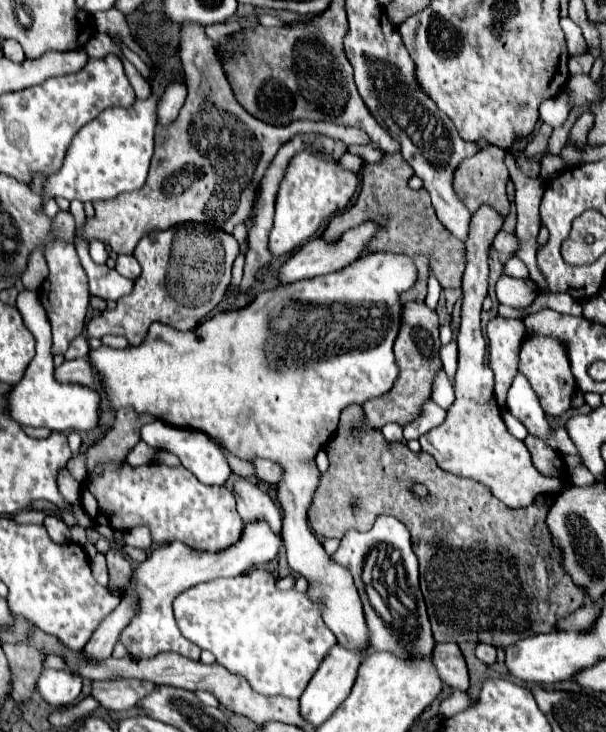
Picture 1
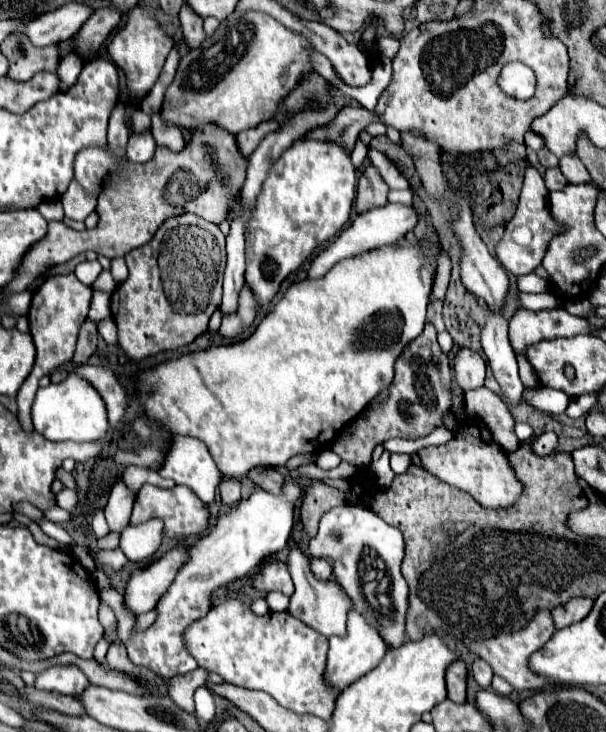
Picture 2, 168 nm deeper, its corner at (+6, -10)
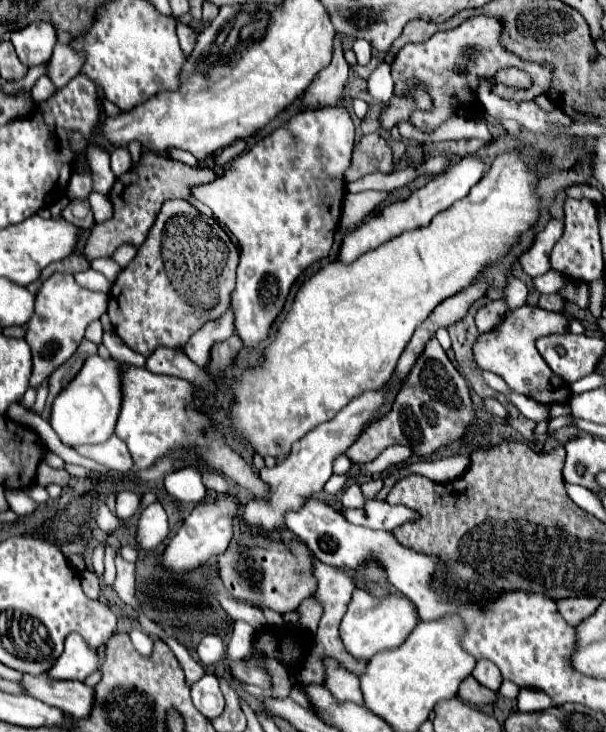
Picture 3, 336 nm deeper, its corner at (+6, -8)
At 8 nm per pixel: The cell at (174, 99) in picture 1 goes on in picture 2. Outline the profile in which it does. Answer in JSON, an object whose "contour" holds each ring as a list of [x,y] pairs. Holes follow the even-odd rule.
{"contour":[[[150,129],[130,135],[130,141],[126,145],[126,155],[130,155],[132,163],[146,163],[146,161],[150,161],[154,151],[156,151],[156,141],[154,141]]]}

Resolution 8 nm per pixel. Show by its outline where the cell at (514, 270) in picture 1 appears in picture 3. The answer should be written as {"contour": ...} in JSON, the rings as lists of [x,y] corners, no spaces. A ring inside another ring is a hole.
{"contour":[[[548,271],[546,275],[534,279],[534,287],[536,287],[541,294],[555,294],[562,289],[566,283],[568,283],[568,279],[566,279],[562,273],[558,273],[558,271]]]}

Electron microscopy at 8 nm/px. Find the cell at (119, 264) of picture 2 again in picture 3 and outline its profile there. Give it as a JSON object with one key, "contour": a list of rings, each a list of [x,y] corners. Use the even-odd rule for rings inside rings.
{"contour":[[[120,245],[118,249],[116,249],[116,253],[112,255],[112,259],[120,265],[120,267],[126,267],[130,261],[132,261],[132,257],[136,255],[136,247],[134,245]]]}

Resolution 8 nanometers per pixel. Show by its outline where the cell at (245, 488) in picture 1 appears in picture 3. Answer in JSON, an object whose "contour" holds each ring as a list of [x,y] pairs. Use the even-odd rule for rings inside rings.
{"contour":[[[204,473],[202,475],[202,481],[206,485],[206,489],[212,489],[212,491],[218,491],[218,493],[228,493],[230,487],[226,483],[226,479],[218,473]]]}

